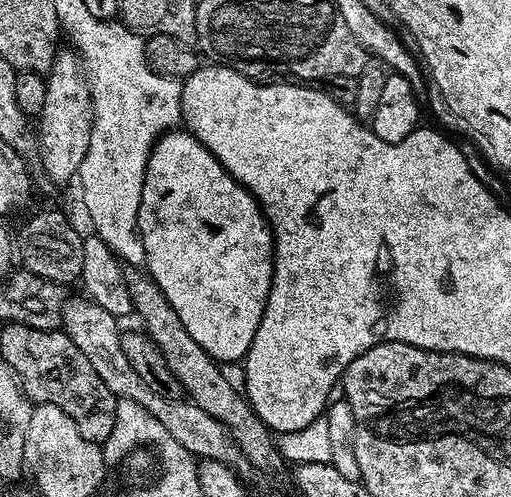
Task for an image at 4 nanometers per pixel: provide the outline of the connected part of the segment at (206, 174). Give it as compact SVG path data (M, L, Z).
M186 130L164 132L151 147L145 178L141 186L141 206L137 214L137 226L139 237L143 239L145 246L146 271L151 279L157 282L165 298L169 298L173 310L177 310L177 318L181 318L185 330L189 330L193 342L197 342L197 346L204 348L216 362L227 365L233 363L234 360L242 361L253 342L253 334L257 334L257 326L261 322L261 314L265 310L265 302L269 298L271 289L271 279L275 273L275 240L271 237L271 226L267 223L267 218L256 202L254 194L243 184L238 184L221 166L219 159L196 136Z

